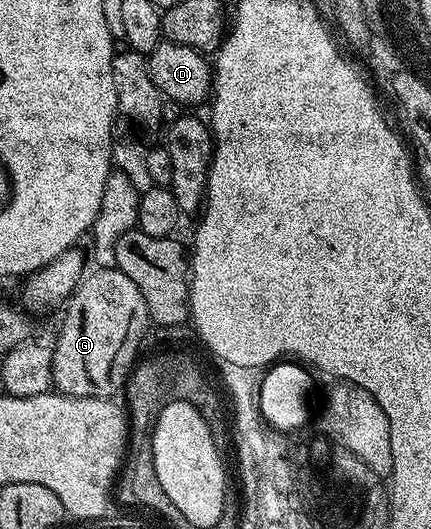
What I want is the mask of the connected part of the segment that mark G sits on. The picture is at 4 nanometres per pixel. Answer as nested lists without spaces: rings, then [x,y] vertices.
[[[95,267],[80,279],[75,292],[66,300],[63,310],[64,319],[61,320],[60,331],[56,334],[56,346],[51,347],[52,386],[59,393],[70,394],[75,398],[113,397],[123,384],[125,387],[138,358],[138,346],[146,326],[150,324],[146,300],[143,299],[138,284],[116,267]]]

